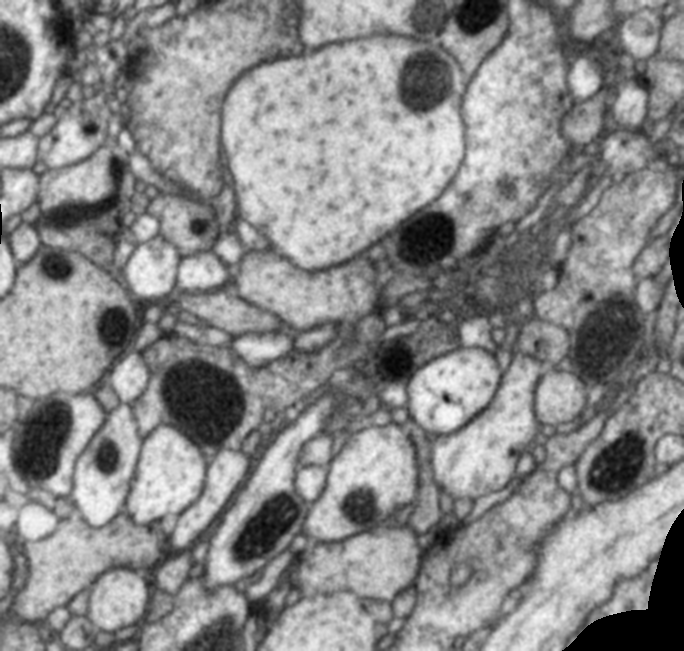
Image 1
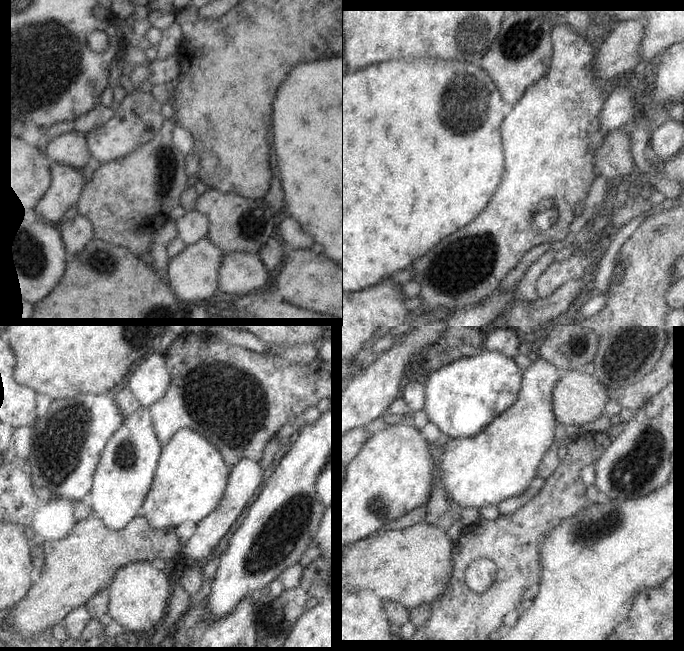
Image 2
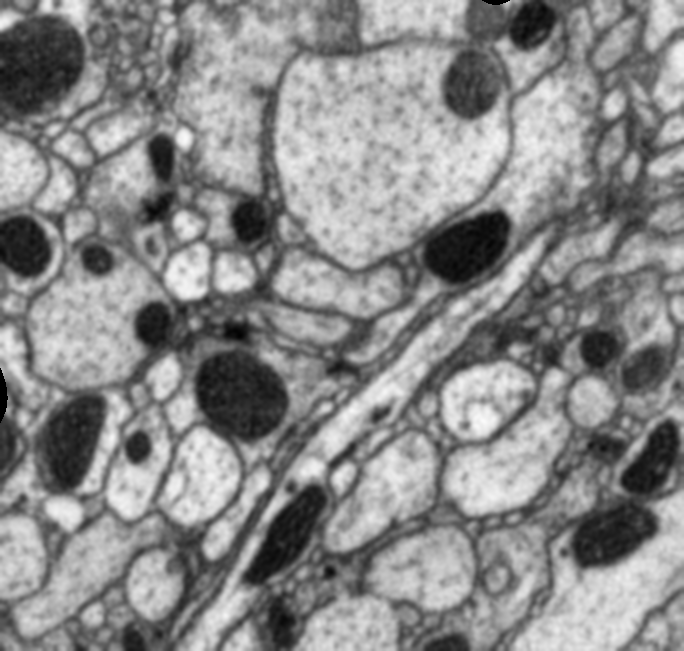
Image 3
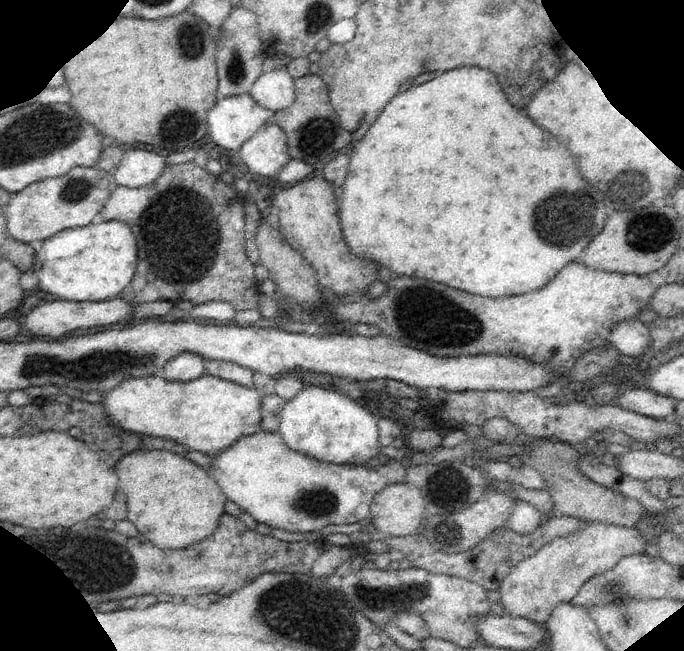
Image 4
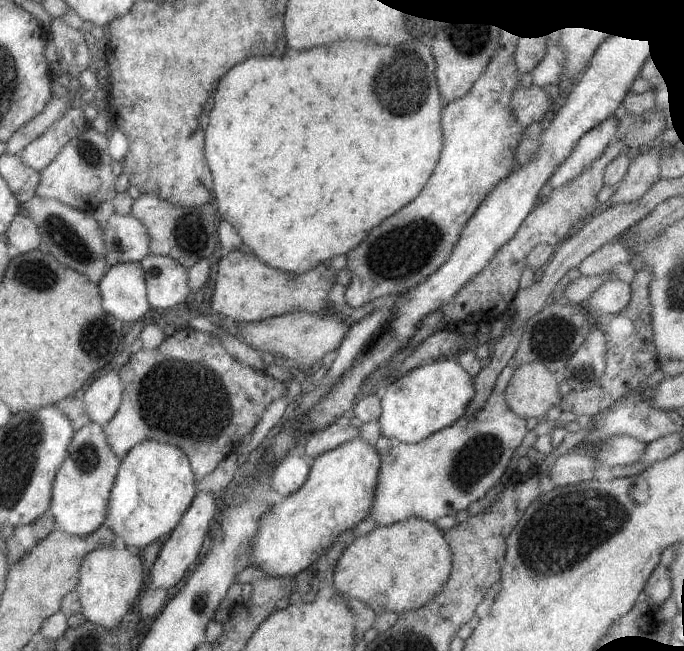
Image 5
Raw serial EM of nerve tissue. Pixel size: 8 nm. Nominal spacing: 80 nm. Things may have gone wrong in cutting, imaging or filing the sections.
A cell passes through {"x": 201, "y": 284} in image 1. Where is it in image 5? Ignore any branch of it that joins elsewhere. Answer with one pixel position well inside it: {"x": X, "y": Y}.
{"x": 167, "y": 284}

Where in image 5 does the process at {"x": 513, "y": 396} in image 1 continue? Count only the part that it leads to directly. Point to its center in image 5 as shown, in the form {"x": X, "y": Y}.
{"x": 443, "y": 474}

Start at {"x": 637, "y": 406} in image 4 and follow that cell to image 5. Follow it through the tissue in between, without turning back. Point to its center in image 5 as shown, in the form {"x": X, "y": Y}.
{"x": 589, "y": 147}

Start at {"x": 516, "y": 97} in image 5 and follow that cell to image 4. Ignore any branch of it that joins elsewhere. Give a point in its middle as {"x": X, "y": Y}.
{"x": 630, "y": 339}

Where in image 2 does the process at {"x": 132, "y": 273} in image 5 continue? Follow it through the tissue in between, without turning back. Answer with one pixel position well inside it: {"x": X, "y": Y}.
{"x": 193, "y": 275}

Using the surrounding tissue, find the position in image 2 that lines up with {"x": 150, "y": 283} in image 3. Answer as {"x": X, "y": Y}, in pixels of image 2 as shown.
{"x": 150, "y": 288}

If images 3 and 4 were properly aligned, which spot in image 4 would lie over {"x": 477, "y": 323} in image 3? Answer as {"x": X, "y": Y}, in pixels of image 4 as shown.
{"x": 388, "y": 378}

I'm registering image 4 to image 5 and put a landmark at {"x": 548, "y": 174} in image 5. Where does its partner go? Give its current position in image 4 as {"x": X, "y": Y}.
{"x": 577, "y": 385}

